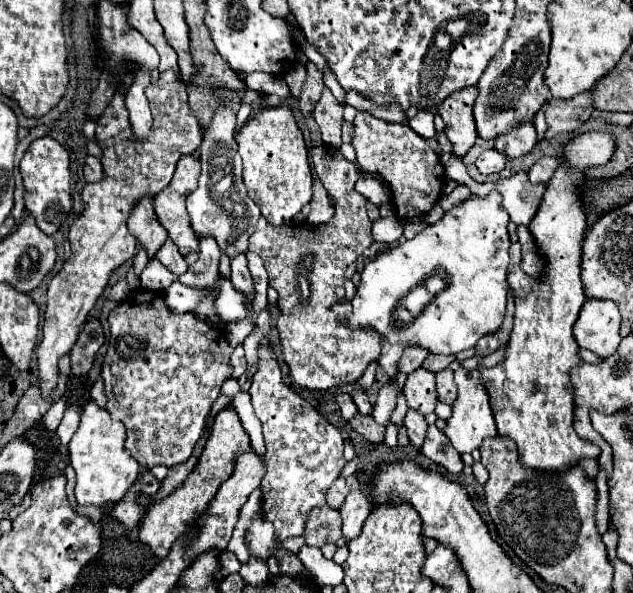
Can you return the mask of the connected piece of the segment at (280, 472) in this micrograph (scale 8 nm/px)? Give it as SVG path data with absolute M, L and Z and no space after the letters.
M268 340L260 344L258 370L252 376L252 406L262 422L266 450L266 474L262 478L264 518L272 522L276 536L284 542L290 536L302 536L312 508L326 506L326 490L340 478L346 466L344 438L340 428L330 424L312 404L288 388L280 378L276 356L268 350Z

